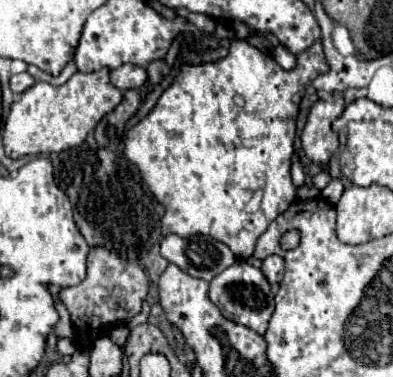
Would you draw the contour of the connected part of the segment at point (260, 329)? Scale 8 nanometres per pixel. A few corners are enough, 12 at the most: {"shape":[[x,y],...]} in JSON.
{"shape":[[246,261],[216,275],[210,301],[240,325],[266,333],[270,283]]}

